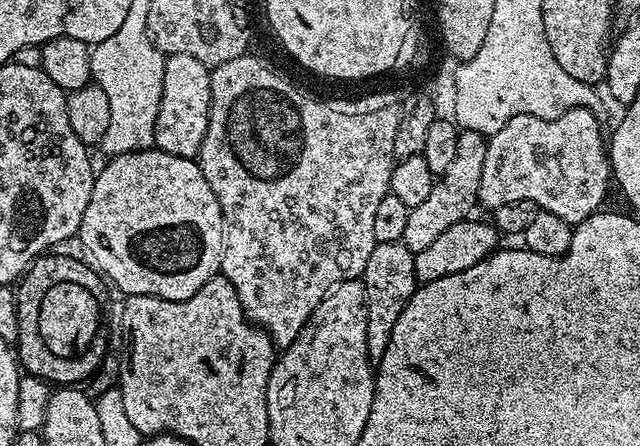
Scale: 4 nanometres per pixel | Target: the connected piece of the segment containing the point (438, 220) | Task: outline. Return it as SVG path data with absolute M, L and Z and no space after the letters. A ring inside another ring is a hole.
M461 131L458 151L454 162L446 169L446 174L435 177L435 184L426 202L414 206L406 218L406 234L403 244L412 253L418 253L432 245L441 233L445 233L456 222L462 222L473 215L472 207L477 207L482 186L482 165L486 163L488 141L480 132Z

